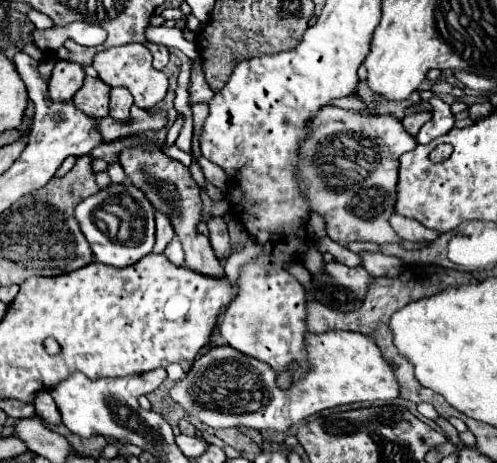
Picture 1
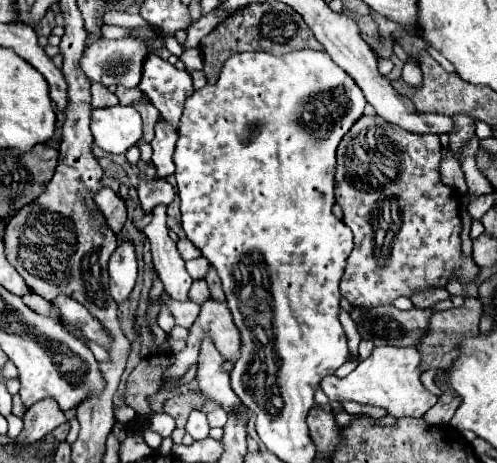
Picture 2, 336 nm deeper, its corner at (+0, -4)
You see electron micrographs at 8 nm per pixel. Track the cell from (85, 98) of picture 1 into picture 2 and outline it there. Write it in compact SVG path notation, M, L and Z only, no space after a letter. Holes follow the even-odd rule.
M91 84L91 106L93 108L107 108L115 104L117 104L117 96L113 92L109 92L103 84Z

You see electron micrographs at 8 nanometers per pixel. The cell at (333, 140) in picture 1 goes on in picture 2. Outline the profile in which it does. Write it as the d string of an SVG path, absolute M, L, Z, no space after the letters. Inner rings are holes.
M361 116L351 130L343 136L343 140L339 142L337 148L337 172L335 172L335 202L343 208L343 222L351 228L353 232L353 250L349 254L349 260L345 264L345 272L339 284L341 296L347 298L351 304L355 306L363 306L363 308L371 308L371 306L383 306L383 304L391 304L397 296L411 296L413 290L421 290L421 288L433 288L433 286L445 286L449 276L455 274L459 282L469 282L477 276L479 268L475 266L475 262L471 258L465 258L461 252L461 216L459 216L459 196L453 188L445 186L439 180L439 136L435 134L411 134L399 126L393 126L389 122L385 122L383 118L375 116Z

